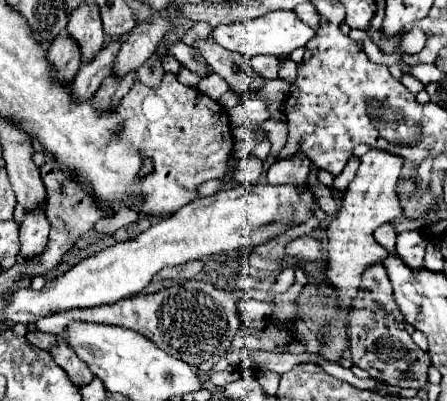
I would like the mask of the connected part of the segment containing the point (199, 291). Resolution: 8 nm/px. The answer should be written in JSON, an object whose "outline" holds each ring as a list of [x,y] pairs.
{"outline":[[[181,281],[171,287],[157,291],[153,295],[135,295],[121,299],[113,305],[101,305],[91,309],[71,309],[63,313],[55,313],[51,317],[39,319],[37,329],[43,333],[63,333],[67,323],[71,321],[91,321],[105,325],[119,325],[133,329],[147,339],[151,339],[157,347],[169,353],[175,359],[187,361],[189,365],[199,365],[213,355],[221,355],[231,347],[231,341],[239,329],[237,303],[243,299],[241,291],[219,289],[205,281]]]}

